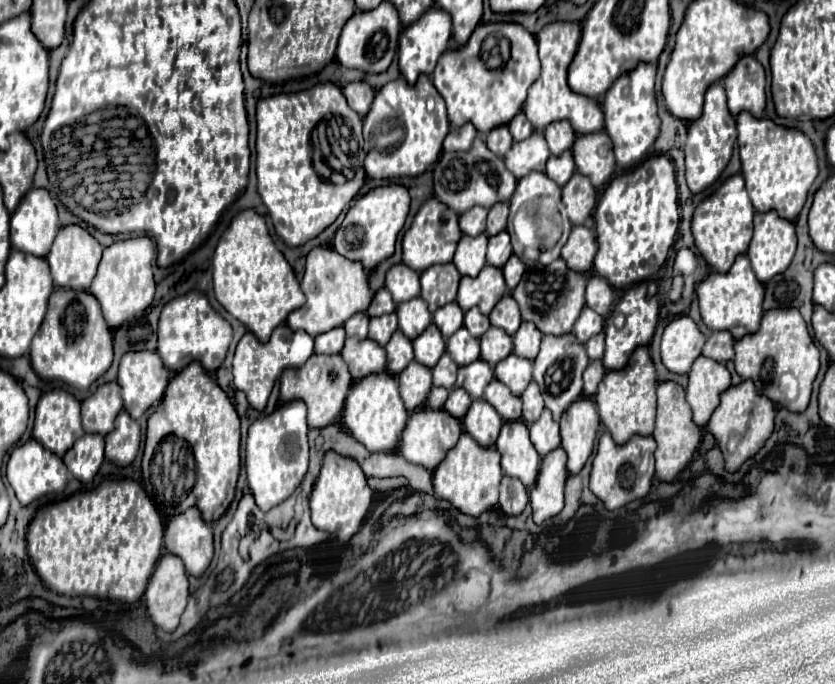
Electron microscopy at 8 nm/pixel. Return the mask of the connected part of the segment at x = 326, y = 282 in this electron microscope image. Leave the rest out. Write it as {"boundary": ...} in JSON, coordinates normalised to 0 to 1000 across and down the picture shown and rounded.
{"boundary":[[[375,363],[370,368],[360,424],[365,427],[368,442],[344,462],[344,477],[349,482],[365,482],[375,494],[394,485],[396,480],[411,477],[423,459],[437,456],[447,436],[442,424],[442,401],[435,395],[435,389],[406,374],[396,363]]]}

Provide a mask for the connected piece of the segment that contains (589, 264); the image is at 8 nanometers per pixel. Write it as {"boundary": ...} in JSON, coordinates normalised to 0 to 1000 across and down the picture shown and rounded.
{"boundary":[[[686,330],[681,351],[672,365],[672,377],[686,398],[705,401],[710,395],[713,368],[715,368],[713,339],[705,336],[703,330]]]}

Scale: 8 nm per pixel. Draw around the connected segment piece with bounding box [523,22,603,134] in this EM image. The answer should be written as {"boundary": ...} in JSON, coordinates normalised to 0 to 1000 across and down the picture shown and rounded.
{"boundary":[[[660,32],[650,38],[650,44],[643,50],[648,114],[634,129],[634,140],[626,152],[626,164],[631,175],[638,181],[641,193],[650,193],[655,181],[665,175],[684,178],[691,196],[708,196],[708,193],[722,190],[722,161],[717,149],[713,149],[710,143],[689,137],[679,123],[679,99],[689,82],[693,56],[696,56],[696,38],[691,32]]]}

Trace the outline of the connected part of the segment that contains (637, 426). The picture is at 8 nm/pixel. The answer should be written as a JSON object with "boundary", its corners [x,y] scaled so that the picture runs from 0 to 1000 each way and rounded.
{"boundary":[[[772,506],[763,509],[746,541],[725,544],[717,570],[713,576],[713,591],[720,617],[734,637],[739,649],[749,649],[756,637],[780,637],[784,626],[784,567],[787,547],[777,512]]]}

